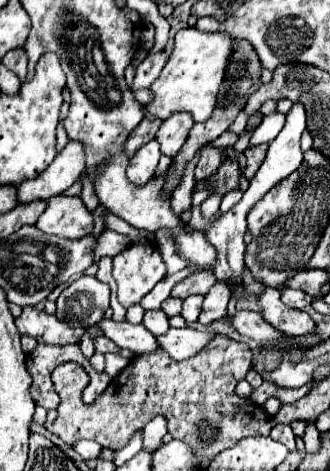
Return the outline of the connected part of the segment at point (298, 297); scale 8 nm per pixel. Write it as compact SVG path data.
M282 288L282 302L290 308L306 310L312 304L312 296L304 294L302 290L292 290L292 288Z

